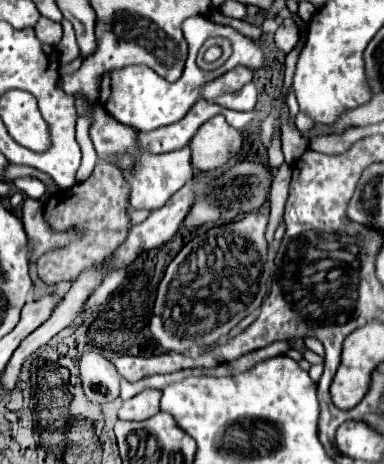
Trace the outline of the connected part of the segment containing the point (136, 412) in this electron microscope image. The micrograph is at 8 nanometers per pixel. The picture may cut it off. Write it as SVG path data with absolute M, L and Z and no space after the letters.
M144 390L138 396L126 400L118 412L120 420L148 420L148 416L156 416L160 412L160 396L158 390Z

